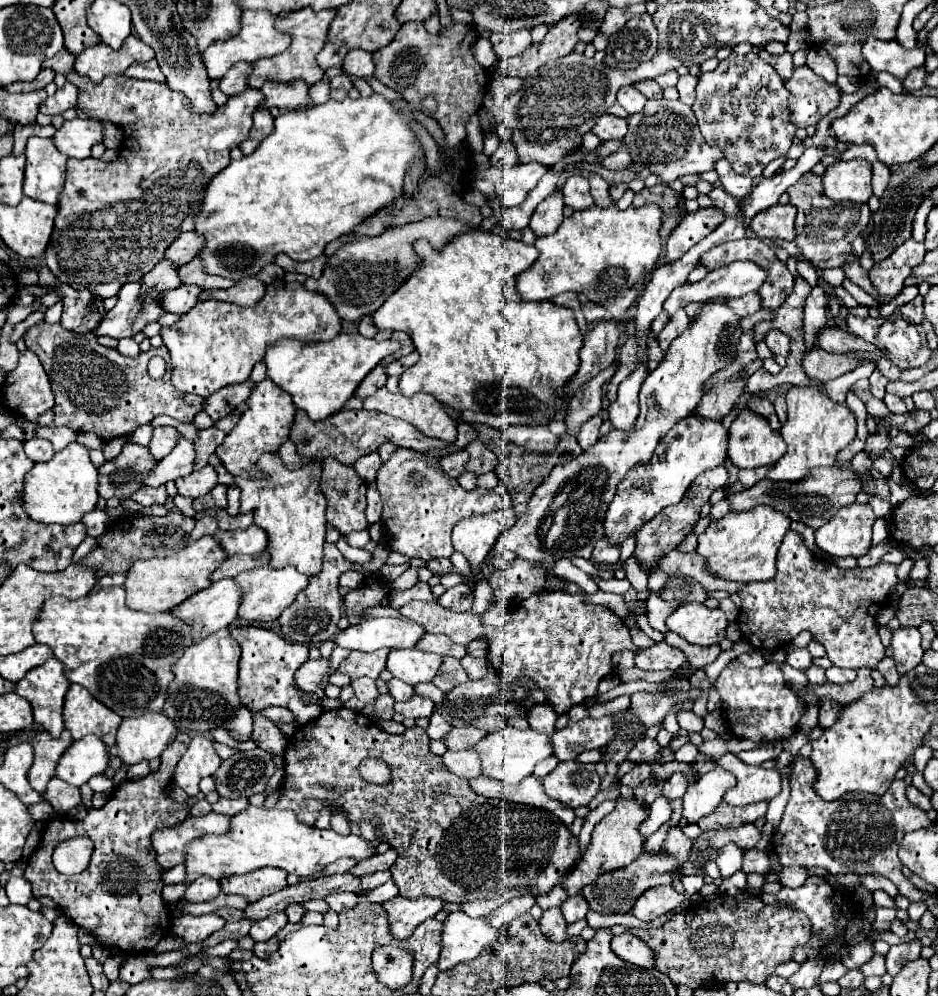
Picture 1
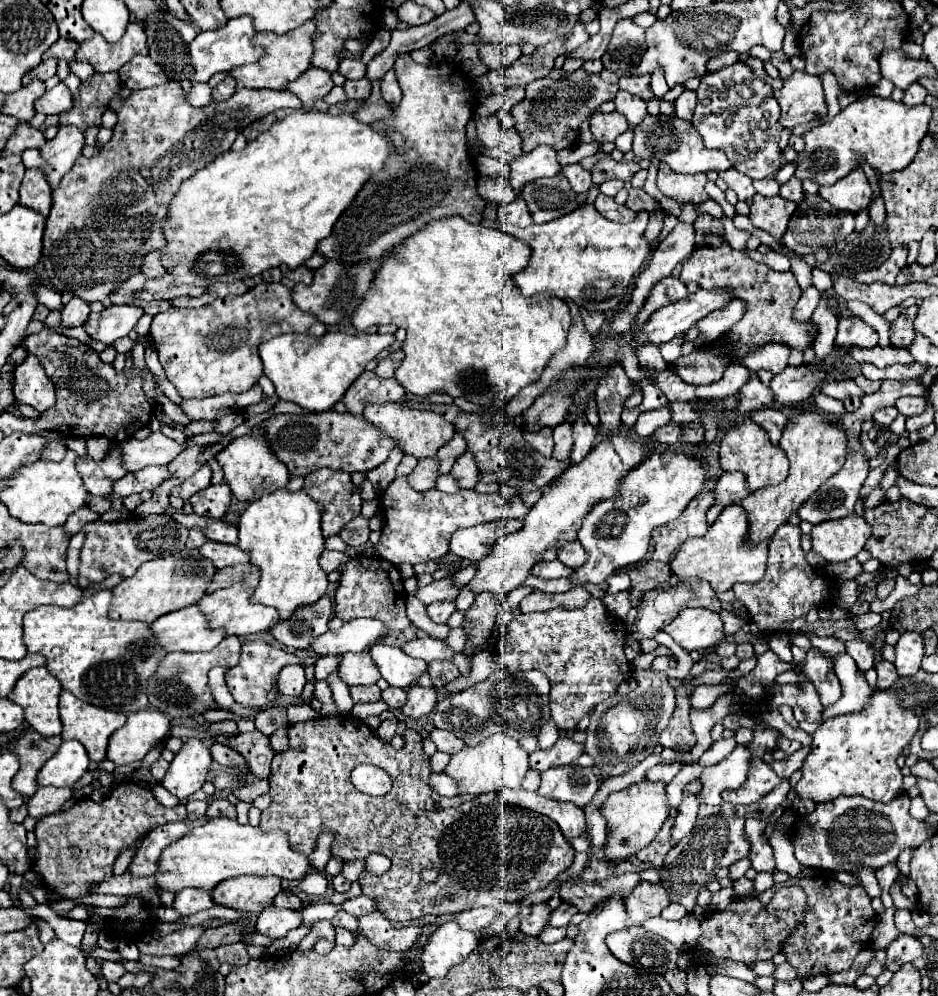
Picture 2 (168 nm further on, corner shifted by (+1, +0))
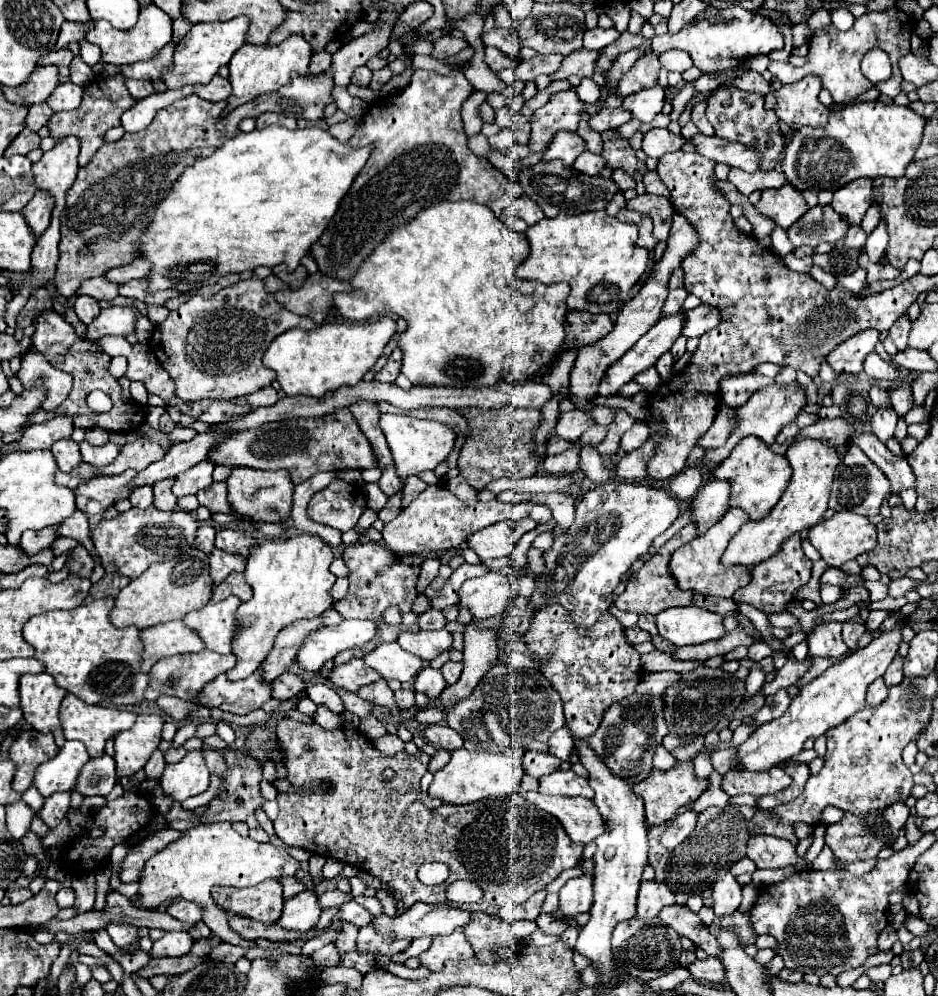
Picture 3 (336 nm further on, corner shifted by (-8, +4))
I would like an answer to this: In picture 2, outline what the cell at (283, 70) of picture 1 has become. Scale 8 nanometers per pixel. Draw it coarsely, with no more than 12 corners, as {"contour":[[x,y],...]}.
{"contour":[[314,20],[256,34],[264,56],[230,70],[240,88],[280,90],[310,68]]}

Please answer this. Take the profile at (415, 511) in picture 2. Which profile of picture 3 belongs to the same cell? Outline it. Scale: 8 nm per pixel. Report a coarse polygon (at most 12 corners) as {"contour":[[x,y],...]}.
{"contour":[[427,486],[385,524],[397,556],[457,548],[501,520],[551,520],[543,504],[465,504]]}

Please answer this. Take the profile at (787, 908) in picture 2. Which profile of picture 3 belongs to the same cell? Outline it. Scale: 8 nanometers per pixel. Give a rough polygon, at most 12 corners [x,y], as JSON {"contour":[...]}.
{"contour":[[747,912],[717,918],[709,926],[713,936],[733,932],[741,946],[755,944],[757,932]]}

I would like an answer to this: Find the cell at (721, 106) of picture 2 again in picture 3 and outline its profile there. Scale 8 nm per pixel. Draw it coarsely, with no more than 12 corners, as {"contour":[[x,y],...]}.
{"contour":[[717,88],[707,102],[715,136],[761,154],[775,170],[787,144],[765,96]]}

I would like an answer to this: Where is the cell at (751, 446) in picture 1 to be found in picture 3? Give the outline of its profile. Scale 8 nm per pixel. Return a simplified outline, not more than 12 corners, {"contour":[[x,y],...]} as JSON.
{"contour":[[761,438],[715,470],[751,520],[779,502],[793,472]]}

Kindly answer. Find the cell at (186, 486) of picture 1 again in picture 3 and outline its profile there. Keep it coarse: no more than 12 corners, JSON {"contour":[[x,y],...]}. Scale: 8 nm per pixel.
{"contour":[[213,462],[179,474],[173,484],[173,494],[197,494],[211,486]]}

